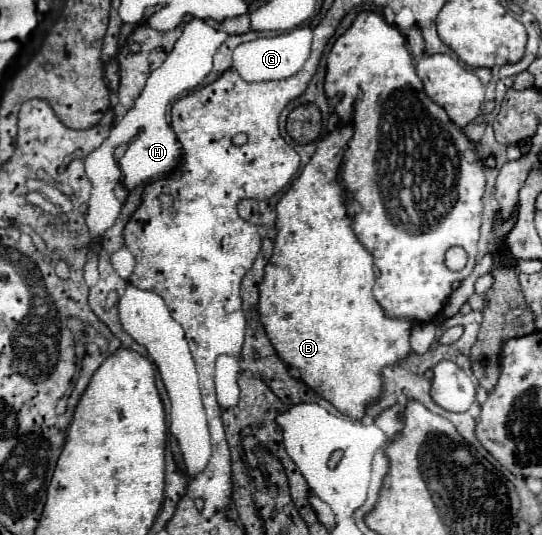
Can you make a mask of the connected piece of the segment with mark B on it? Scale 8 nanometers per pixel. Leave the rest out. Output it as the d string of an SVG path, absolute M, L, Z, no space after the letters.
M343 126L319 140L317 150L303 168L301 176L281 196L277 204L275 248L265 266L263 282L259 284L259 316L277 356L287 366L297 368L301 380L341 410L341 414L361 420L365 416L365 408L381 398L381 370L403 362L411 354L411 322L387 318L383 308L373 298L373 258L353 234L351 220L345 214L345 192L337 184L337 168L351 136L353 128Z

